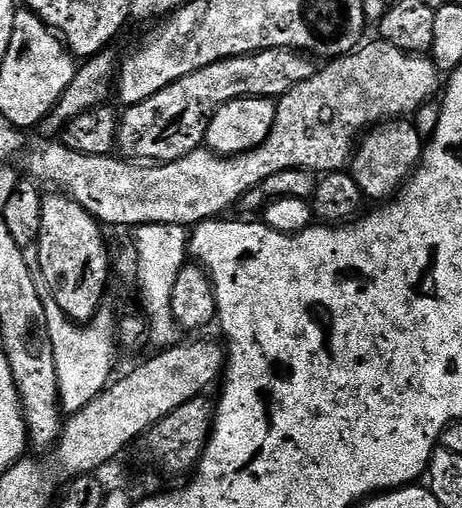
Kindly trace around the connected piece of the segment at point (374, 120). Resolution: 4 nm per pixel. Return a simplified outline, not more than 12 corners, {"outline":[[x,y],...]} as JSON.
{"outline":[[384,41],[276,100],[242,155],[150,163],[54,141],[25,167],[106,228],[196,228],[283,169],[345,171],[438,94]]}

